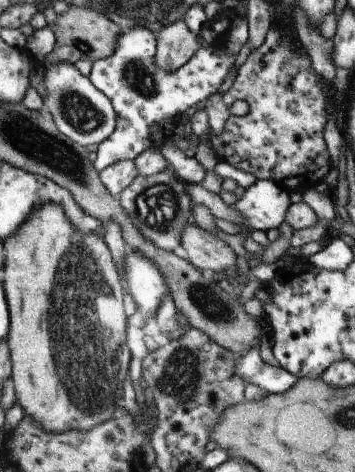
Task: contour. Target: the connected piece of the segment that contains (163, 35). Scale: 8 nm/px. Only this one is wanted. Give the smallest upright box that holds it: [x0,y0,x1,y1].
[153,19,199,72]

